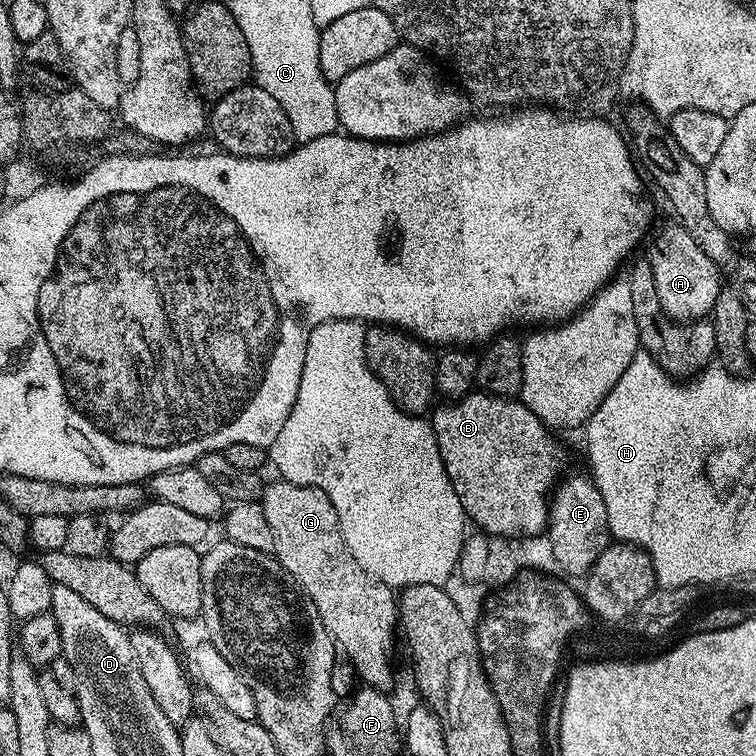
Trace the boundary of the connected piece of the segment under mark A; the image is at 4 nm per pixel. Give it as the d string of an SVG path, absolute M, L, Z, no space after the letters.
M671 222L656 236L652 244L650 263L654 274L654 290L664 315L669 320L691 322L703 320L711 313L722 291L720 268L706 258L702 246L678 222Z

